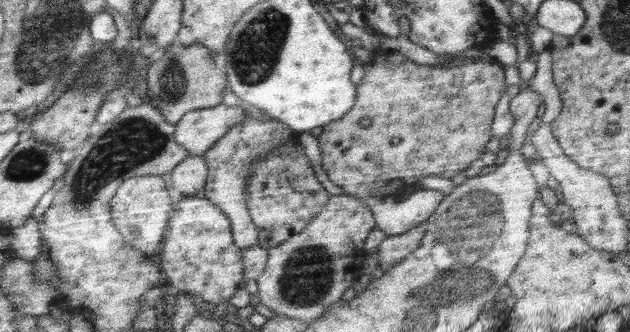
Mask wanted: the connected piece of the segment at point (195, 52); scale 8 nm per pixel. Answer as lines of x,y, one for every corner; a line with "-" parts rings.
179,43
167,45
164,55
150,64
147,82
143,90
150,97
163,117
172,124
182,120
188,112
214,107
223,101
223,91
227,88
227,77
212,63
212,51
202,44
183,46

